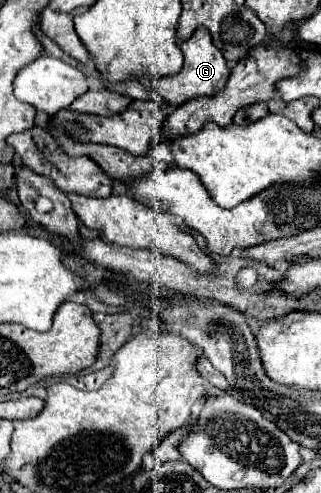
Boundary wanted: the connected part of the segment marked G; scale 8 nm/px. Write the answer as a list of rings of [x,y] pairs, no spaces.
[[[197,29],[197,33],[193,33],[193,37],[189,41],[183,41],[181,51],[183,51],[183,57],[185,57],[185,65],[183,65],[181,73],[177,73],[173,77],[151,81],[153,89],[171,107],[179,107],[181,103],[185,103],[189,99],[209,97],[209,95],[221,91],[227,83],[227,77],[229,77],[229,65],[227,65],[225,57],[221,57],[219,49],[209,41],[209,33],[205,33],[205,29]]]

